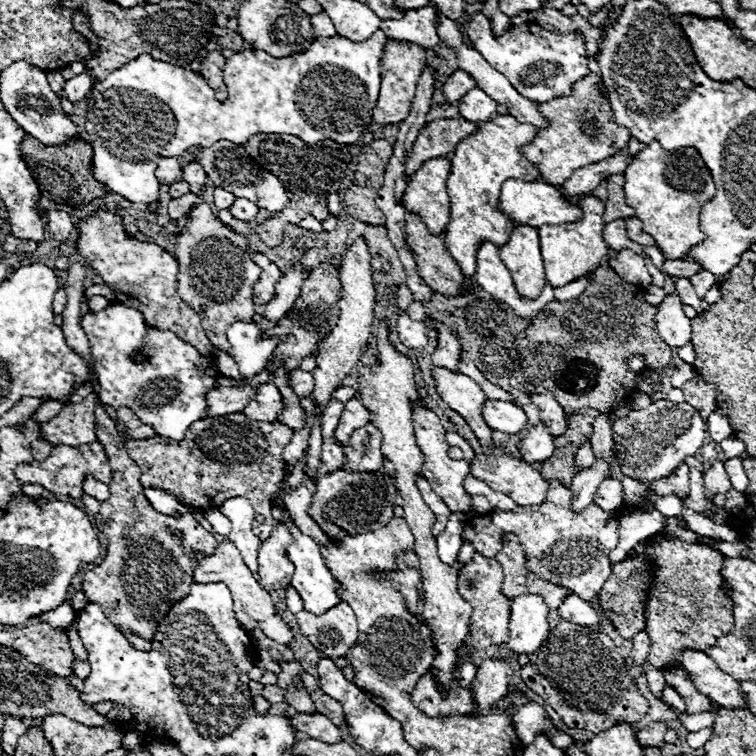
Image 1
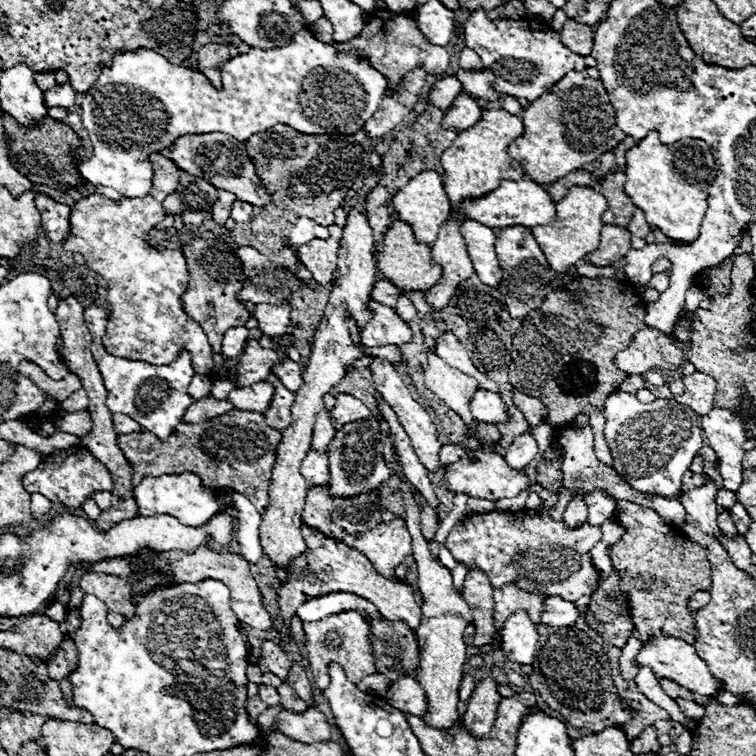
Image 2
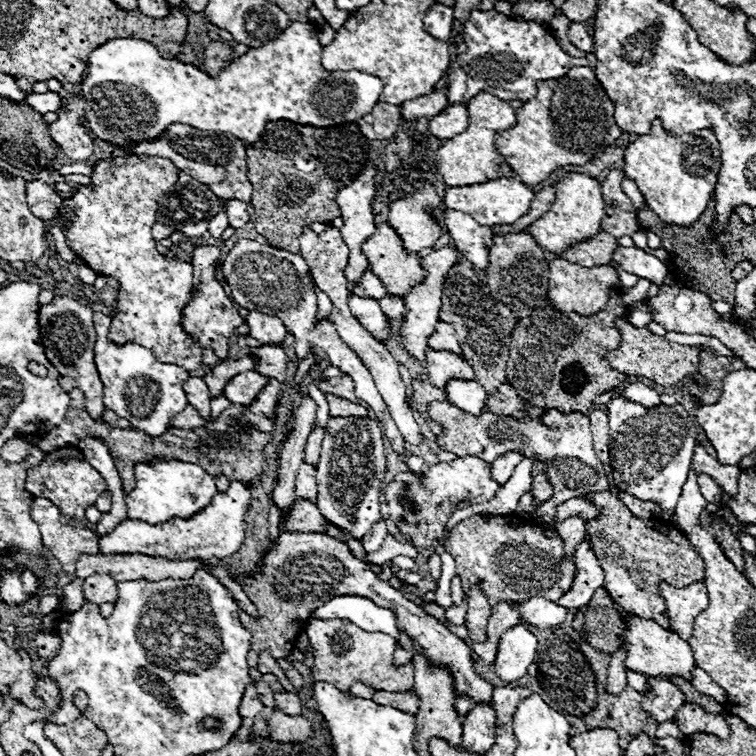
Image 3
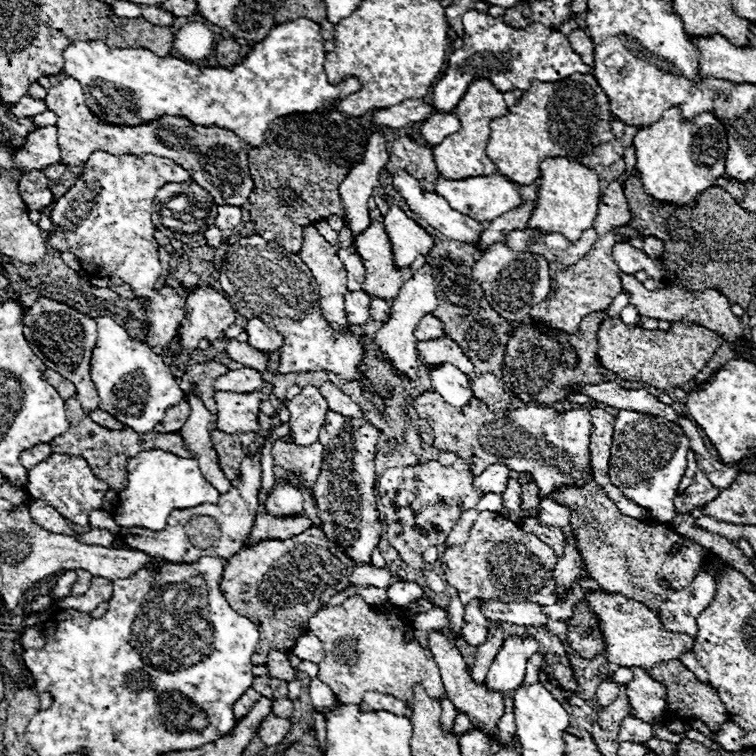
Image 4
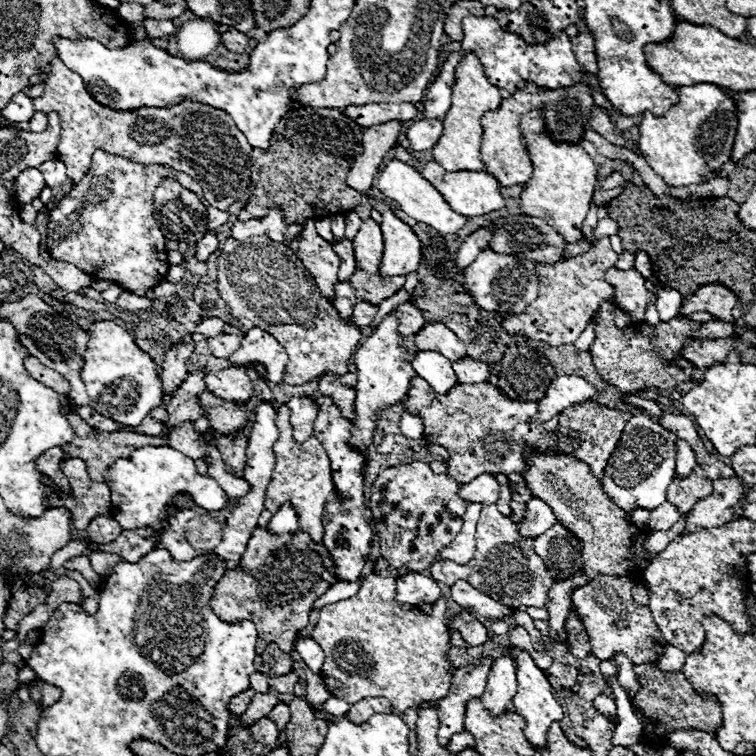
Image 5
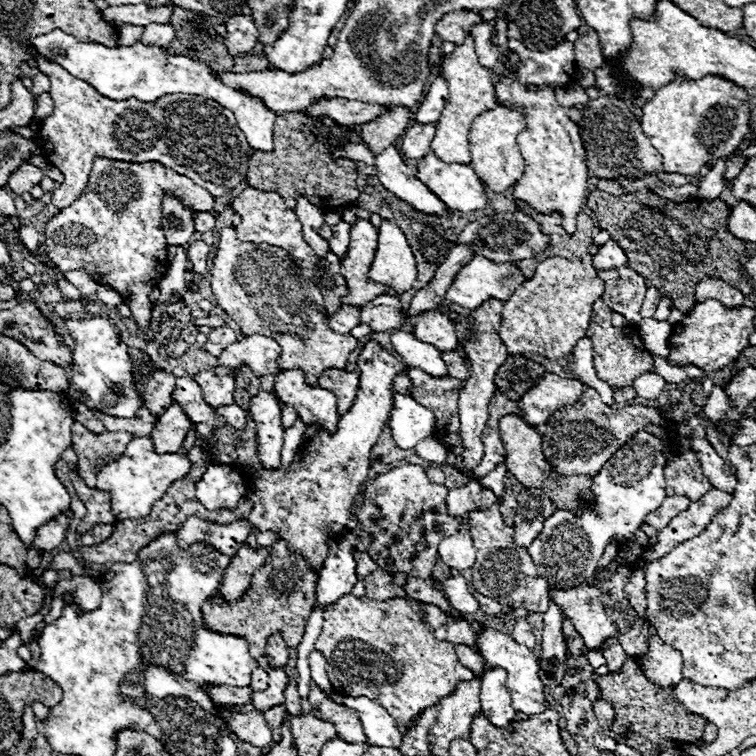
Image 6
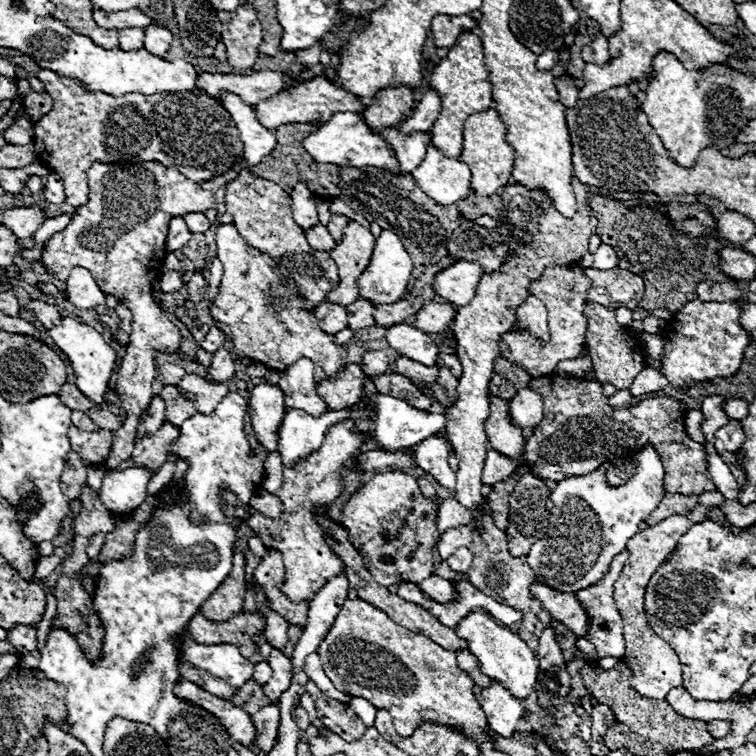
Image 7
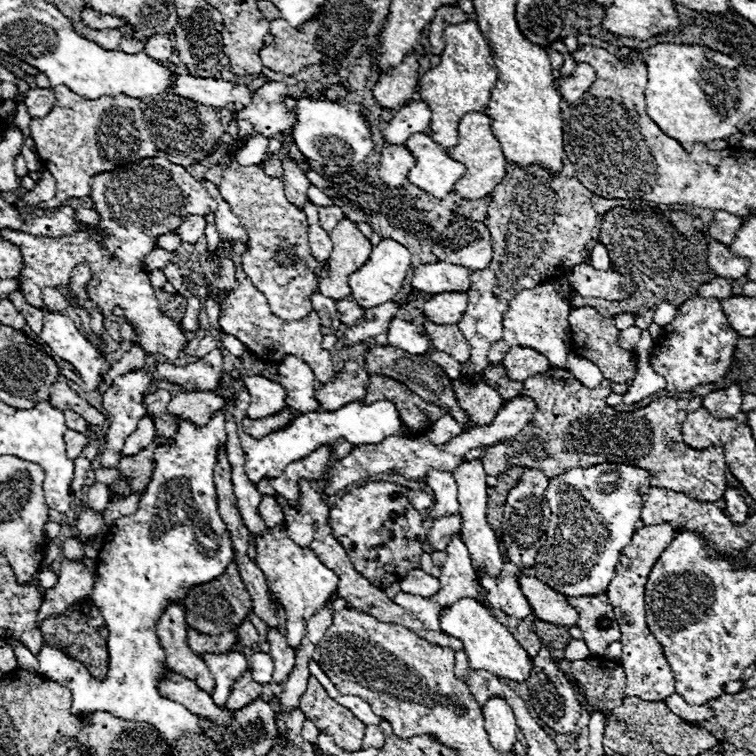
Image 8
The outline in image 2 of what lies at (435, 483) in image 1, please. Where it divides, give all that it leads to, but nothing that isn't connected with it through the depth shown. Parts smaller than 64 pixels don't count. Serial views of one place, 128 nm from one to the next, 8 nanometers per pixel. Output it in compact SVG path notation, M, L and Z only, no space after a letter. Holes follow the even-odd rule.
M372 356L372 362L370 362L368 370L370 370L370 374L372 374L374 388L382 394L382 398L384 398L384 400L392 406L392 410L396 412L396 418L398 418L398 422L402 424L402 428L406 430L406 434L408 434L408 438L410 438L410 444L412 444L414 452L418 454L418 458L422 460L422 464L424 464L430 472L434 472L434 470L438 470L438 468L444 468L444 464L440 464L440 458L438 458L440 442L438 442L438 432L436 432L436 428L434 428L434 422L432 422L432 418L428 416L428 412L426 412L416 400L412 400L410 390L408 390L408 386L402 382L402 378L398 376L394 364L390 364L390 362L388 362L386 358L382 358L382 356Z

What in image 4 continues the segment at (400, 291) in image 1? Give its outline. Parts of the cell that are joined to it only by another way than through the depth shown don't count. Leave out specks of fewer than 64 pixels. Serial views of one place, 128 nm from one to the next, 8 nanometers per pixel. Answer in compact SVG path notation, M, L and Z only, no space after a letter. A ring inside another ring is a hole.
M340 248L338 250L338 256L342 260L342 264L346 264L346 270L348 270L348 290L362 290L362 282L364 282L364 266L362 266L362 258L352 252L350 248Z

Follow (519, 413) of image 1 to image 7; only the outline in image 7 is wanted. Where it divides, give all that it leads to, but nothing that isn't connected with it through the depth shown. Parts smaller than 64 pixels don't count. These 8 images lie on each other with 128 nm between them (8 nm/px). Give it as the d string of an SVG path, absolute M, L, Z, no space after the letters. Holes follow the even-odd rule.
M394 324L386 330L388 344L400 354L424 366L434 366L438 356L438 346L422 330L408 324Z

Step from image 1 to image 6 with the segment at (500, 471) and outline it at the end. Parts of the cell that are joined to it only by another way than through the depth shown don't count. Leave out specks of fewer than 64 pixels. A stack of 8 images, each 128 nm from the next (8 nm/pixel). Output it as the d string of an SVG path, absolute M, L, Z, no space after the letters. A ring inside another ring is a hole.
M404 464L380 474L370 482L354 512L360 530L372 536L372 544L366 550L370 558L388 574L404 572L406 576L430 580L438 544L460 530L460 522L448 516L446 510L448 488L442 484L430 484L422 466Z

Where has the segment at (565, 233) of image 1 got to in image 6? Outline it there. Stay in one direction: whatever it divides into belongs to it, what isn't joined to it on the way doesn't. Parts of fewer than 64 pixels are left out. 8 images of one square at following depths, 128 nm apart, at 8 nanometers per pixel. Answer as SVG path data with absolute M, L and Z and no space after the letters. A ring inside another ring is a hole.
M500 76L494 82L498 104L506 108L522 108L526 128L518 134L518 148L524 156L524 174L512 186L514 196L528 202L538 212L560 212L562 226L566 232L576 230L576 216L582 210L582 202L588 196L586 164L584 164L584 144L578 134L578 126L566 116L564 108L556 102L552 86L540 86L538 90L528 90L514 76Z

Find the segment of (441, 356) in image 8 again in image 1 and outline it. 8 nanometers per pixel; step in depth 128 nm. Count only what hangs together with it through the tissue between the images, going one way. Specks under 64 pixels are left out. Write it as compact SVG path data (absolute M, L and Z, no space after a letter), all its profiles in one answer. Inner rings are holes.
M532 394L530 402L538 406L540 410L540 422L546 426L546 430L554 436L560 436L560 432L566 430L568 416L564 414L562 406L554 400L550 394Z

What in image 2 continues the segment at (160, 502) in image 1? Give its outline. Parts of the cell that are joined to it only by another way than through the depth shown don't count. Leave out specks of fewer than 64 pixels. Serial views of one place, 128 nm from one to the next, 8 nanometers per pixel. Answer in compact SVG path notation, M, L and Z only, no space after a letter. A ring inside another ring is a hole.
M194 472L166 474L166 476L144 476L142 482L134 488L134 500L138 506L138 516L156 516L172 514L186 526L200 526L208 522L218 512L216 494L202 484L202 478ZM228 494L220 498L222 502L232 502L238 511L236 524L236 542L242 546L244 558L252 564L262 556L262 546L258 540L260 534L260 512L256 512L254 504L246 500L242 494Z

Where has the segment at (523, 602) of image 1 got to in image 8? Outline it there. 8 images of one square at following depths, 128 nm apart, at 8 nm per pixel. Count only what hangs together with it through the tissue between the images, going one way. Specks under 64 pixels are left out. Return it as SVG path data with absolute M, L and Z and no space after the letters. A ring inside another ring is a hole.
M494 696L486 702L486 706L482 708L482 714L486 720L486 732L488 732L490 744L494 744L494 748L500 754L510 754L514 750L516 734L518 734L516 718L510 704Z

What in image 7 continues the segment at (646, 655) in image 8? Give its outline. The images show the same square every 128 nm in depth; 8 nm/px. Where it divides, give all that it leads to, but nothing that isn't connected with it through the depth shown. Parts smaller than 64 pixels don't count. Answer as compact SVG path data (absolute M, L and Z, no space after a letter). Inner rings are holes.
M706 492L700 496L700 504L686 516L670 516L662 522L658 522L656 526L650 526L648 530L640 530L632 540L628 540L626 550L628 550L628 562L624 564L620 578L614 584L614 602L616 608L622 616L622 624L624 624L624 640L626 640L626 652L622 662L632 670L632 678L630 678L630 686L640 694L640 696L648 696L654 700L662 700L668 690L682 686L682 670L680 670L680 660L676 656L676 652L654 634L654 630L650 630L648 620L644 616L644 592L648 586L650 576L654 574L654 570L670 556L670 552L676 548L680 536L696 522L704 520L706 508L708 506L718 506L720 502L724 502L724 496L720 492Z

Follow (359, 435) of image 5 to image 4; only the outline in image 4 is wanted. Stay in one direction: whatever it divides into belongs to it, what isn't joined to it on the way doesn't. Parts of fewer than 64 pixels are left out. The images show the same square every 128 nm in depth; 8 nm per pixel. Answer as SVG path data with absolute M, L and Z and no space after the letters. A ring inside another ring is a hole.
M424 264L418 272L414 272L412 280L408 280L404 284L404 288L400 290L398 298L392 300L392 308L390 308L390 316L388 320L382 324L382 328L376 332L374 336L374 346L378 348L378 352L382 352L386 356L386 360L392 364L392 368L402 374L404 378L408 378L410 382L416 380L418 374L418 364L420 360L416 358L416 338L414 338L414 328L420 322L420 318L428 312L432 312L436 308L436 294L434 294L434 284L432 284L432 276L430 276L430 266Z

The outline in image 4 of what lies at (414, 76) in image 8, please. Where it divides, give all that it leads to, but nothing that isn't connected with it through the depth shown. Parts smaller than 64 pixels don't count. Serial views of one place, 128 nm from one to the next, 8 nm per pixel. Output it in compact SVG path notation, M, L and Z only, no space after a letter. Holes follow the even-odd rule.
M374 132L368 138L366 154L364 154L362 162L358 162L350 170L350 174L346 176L346 180L340 184L342 202L346 204L344 222L350 224L350 228L354 230L356 236L370 224L366 202L372 196L372 190L378 184L380 170L388 162L388 156L390 154L386 150L386 138L384 138L384 134L382 132Z

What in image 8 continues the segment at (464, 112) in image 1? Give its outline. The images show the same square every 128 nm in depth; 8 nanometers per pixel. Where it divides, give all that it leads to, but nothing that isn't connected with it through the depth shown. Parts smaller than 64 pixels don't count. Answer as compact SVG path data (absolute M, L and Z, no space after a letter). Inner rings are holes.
M386 144L380 166L378 166L378 176L384 180L386 186L400 188L414 164L416 164L414 156L410 156L410 152L402 148L402 144L400 146Z

